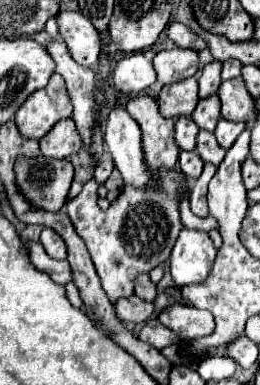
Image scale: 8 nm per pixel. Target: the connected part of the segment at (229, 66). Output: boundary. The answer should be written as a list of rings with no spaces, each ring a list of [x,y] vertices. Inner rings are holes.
[[[234,59],[224,61],[224,63],[222,63],[222,79],[238,77],[238,75],[240,75],[240,67],[242,67],[240,61],[234,61]]]

